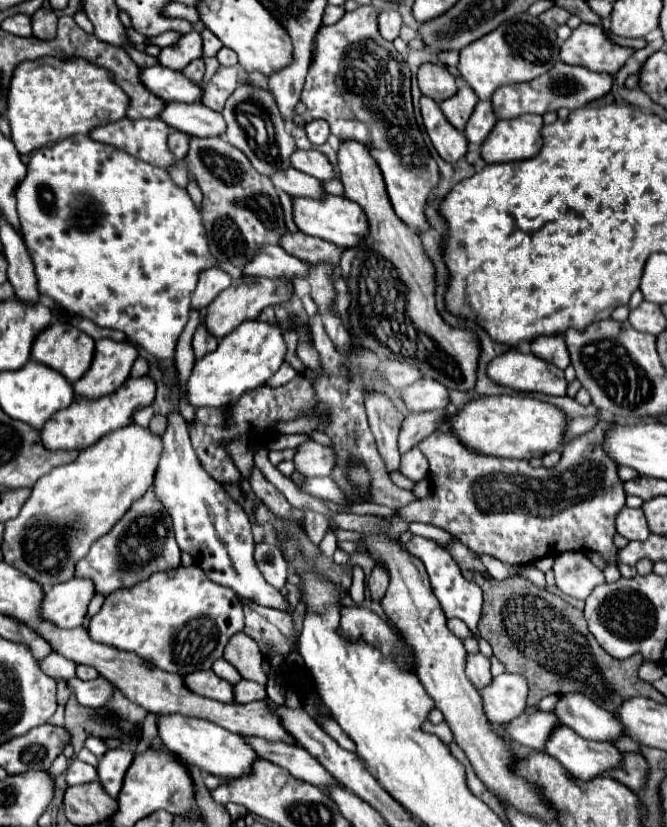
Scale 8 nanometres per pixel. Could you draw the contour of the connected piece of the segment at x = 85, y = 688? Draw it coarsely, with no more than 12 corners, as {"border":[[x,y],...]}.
{"border":[[102,676],[90,682],[70,678],[78,702],[102,708],[116,688]]}

